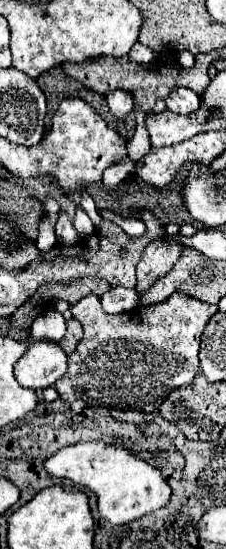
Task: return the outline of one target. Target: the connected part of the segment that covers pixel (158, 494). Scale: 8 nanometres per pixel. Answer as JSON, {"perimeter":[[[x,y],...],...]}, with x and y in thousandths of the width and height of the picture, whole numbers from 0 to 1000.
{"perimeter":[[[385,803],[279,814],[199,840],[199,854],[235,869],[314,872],[341,883],[367,880],[420,894],[438,909],[438,934],[491,956],[553,956],[571,949],[624,945],[633,938],[730,923],[757,905],[757,887],[704,854],[642,843],[633,836],[588,832],[553,814],[473,811],[456,803]]]}

